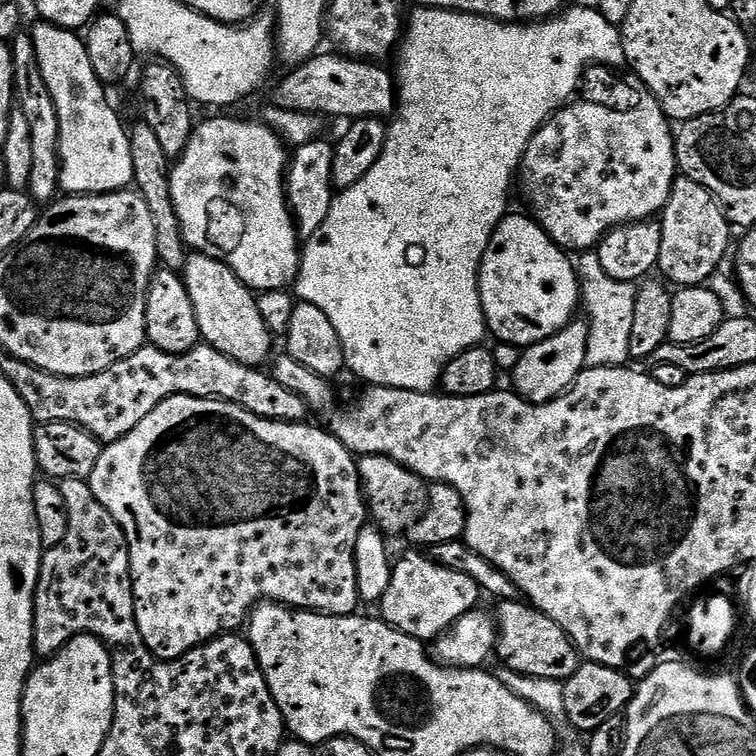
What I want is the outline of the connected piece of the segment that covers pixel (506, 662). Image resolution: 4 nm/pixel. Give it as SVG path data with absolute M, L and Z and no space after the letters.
M523 599L499 601L494 615L498 625L498 635L496 637L495 655L500 656L500 664L503 667L521 672L523 676L533 676L534 678L550 678L561 682L568 680L578 670L582 663L580 651L574 646L574 642L542 610L532 607Z

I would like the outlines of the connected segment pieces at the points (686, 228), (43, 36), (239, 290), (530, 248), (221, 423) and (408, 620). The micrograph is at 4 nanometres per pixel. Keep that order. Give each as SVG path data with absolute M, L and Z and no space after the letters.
M681 175L672 184L672 193L658 217L658 223L662 230L662 251L658 253L656 263L659 275L676 288L707 285L711 281L708 279L719 270L734 232L719 200L689 176Z
M47 22L37 23L37 28L30 32L34 42L34 50L38 54L38 66L42 70L42 78L46 78L46 90L50 90L50 98L54 98L54 106L58 110L58 130L60 131L60 187L65 193L73 196L97 196L103 192L118 192L127 189L132 184L132 159L130 158L130 142L128 141L129 129L124 128L118 113L112 109L110 101L104 97L105 85L100 83L98 74L94 74L94 66L90 66L90 54L86 54L86 46L83 39L73 29L59 28L57 24Z
M199 254L185 259L182 275L190 302L194 302L201 341L248 368L267 365L273 355L274 337L266 322L262 322L262 314L258 314L253 289L247 288L221 260Z
M512 215L500 221L484 251L480 301L487 331L493 332L499 343L517 344L523 350L571 324L582 297L580 277L573 261L568 261L569 253L558 247L531 215Z
M167 396L158 407L150 410L150 414L146 414L146 418L142 418L142 422L138 422L138 426L134 426L134 430L130 430L130 434L126 434L121 440L115 440L114 443L107 445L101 451L98 466L94 466L94 470L86 479L92 487L94 498L98 498L98 502L102 502L102 506L106 506L106 510L110 510L110 514L114 514L114 522L118 522L118 526L122 526L122 534L126 534L128 553L130 554L130 570L132 571L132 597L134 598L138 630L142 634L144 645L159 660L177 660L185 656L190 650L200 648L203 644L215 640L218 636L232 634L243 629L252 609L261 602L283 604L293 610L325 612L327 616L350 616L359 609L356 607L361 607L362 601L358 594L358 578L356 577L356 547L358 546L358 534L369 523L370 517L368 515L368 501L364 499L364 488L360 485L360 465L353 452L346 446L342 446L342 442L336 436L333 436L331 431L324 429L323 432L322 429L315 428L314 425L308 423L267 420L261 416L250 414L242 405L234 404L231 400L213 400L207 396Z
M412 550L409 556L393 563L390 586L380 600L378 611L391 628L413 636L415 640L432 642L443 636L462 614L473 611L477 607L476 599L481 596L480 587L466 574L446 570L446 566L435 564L427 555Z

